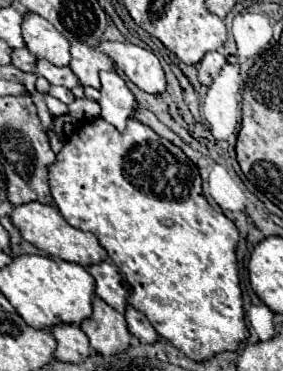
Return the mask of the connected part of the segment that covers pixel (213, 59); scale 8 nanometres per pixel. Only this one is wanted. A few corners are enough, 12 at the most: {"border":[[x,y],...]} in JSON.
{"border":[[218,51],[206,53],[198,65],[198,81],[212,85],[226,59]]}

